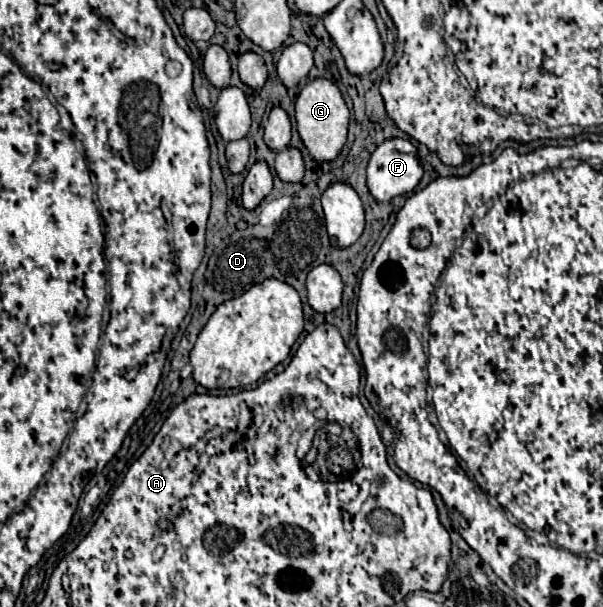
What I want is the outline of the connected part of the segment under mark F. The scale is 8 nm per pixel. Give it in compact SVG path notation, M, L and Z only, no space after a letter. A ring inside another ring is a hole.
M399 137L383 141L373 151L369 165L367 165L367 187L377 201L391 201L397 195L411 193L417 187L421 177L423 177L423 167L417 155L417 147L411 141L399 139Z

